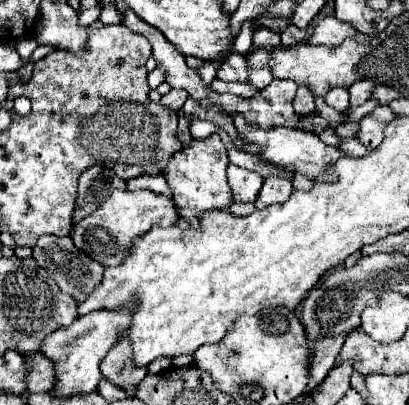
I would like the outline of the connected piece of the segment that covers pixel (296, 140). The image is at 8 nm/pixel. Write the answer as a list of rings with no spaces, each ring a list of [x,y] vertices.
[[[234,115],[234,125],[240,133],[240,137],[244,141],[250,141],[250,143],[258,143],[262,149],[262,153],[258,157],[266,159],[266,161],[272,161],[276,165],[282,165],[294,173],[302,173],[306,175],[308,179],[314,179],[314,181],[334,181],[334,175],[328,173],[328,169],[340,159],[344,157],[344,151],[338,149],[338,147],[328,147],[324,145],[316,133],[308,133],[308,131],[300,131],[300,129],[288,129],[288,127],[276,127],[276,129],[260,129],[260,127],[254,127],[254,125],[248,125],[246,119],[242,115]]]

